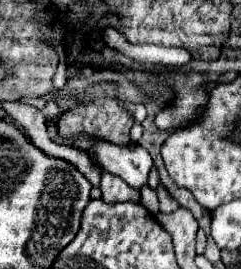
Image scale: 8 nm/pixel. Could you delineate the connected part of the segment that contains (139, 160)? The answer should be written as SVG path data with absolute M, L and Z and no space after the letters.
M77 136L77 138L73 138L73 142L83 152L89 152L93 148L95 158L101 162L101 166L107 172L121 176L131 188L141 190L147 184L149 172L153 168L153 160L143 146L121 148L121 146L113 146L109 142L99 142L99 140L93 140L87 136Z

